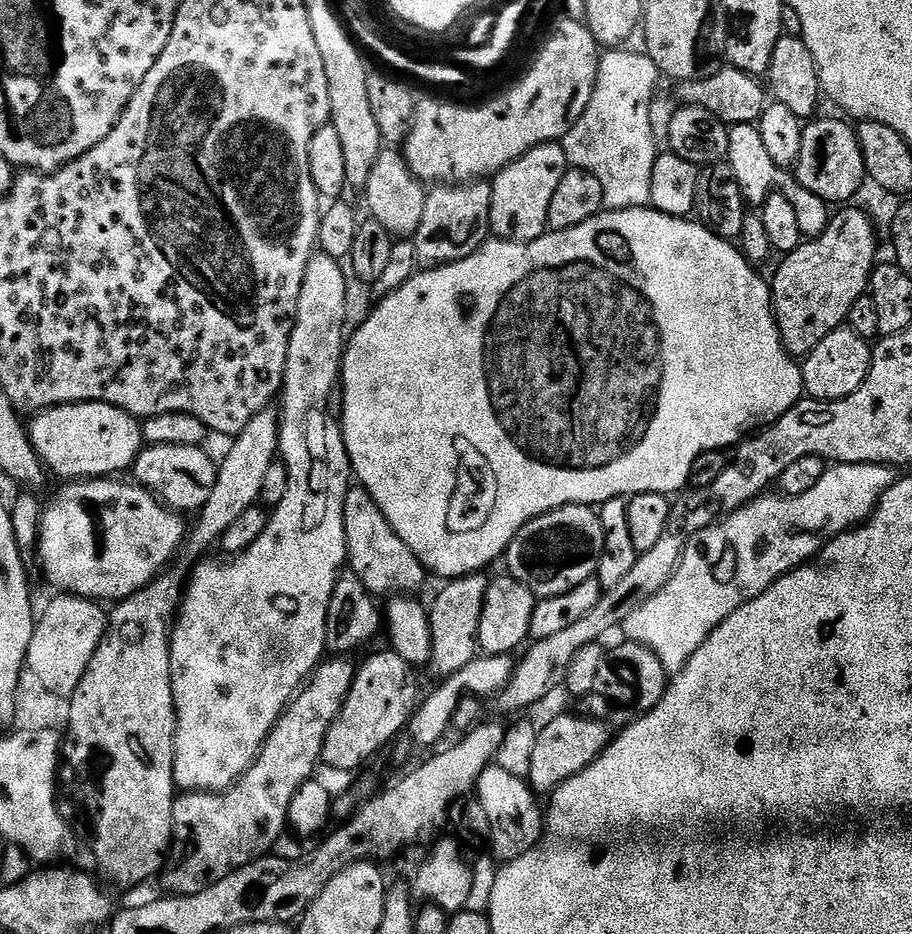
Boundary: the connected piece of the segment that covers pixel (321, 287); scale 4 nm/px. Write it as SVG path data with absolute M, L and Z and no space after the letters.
M323 254L313 255L312 260L306 266L306 278L302 282L302 294L298 298L298 310L296 311L296 321L292 327L292 333L290 334L290 346L288 347L288 353L286 354L286 370L284 371L284 387L282 389L282 401L284 400L284 408L280 412L280 451L279 455L282 457L282 463L288 468L288 489L286 490L286 498L282 498L282 502L277 508L271 509L268 517L268 525L266 530L262 530L262 538L258 538L258 542L254 542L254 546L250 546L247 551L240 553L239 556L229 559L229 564L223 564L220 560L208 560L197 563L195 567L191 569L188 577L188 583L184 590L184 598L180 602L178 609L178 615L174 621L174 627L172 629L172 689L174 690L174 702L176 703L176 753L174 754L174 778L176 779L177 789L184 792L222 792L225 788L231 788L245 772L248 771L248 767L256 761L256 755L260 753L260 748L268 741L268 736L272 732L272 727L280 721L280 715L288 708L288 705L296 699L296 693L308 683L313 672L320 667L322 661L326 656L326 614L330 610L330 598L334 594L334 586L340 581L342 573L346 568L346 561L348 558L348 547L346 546L346 530L344 529L344 499L348 493L350 487L350 465L348 462L348 451L344 445L344 433L341 425L336 423L330 418L330 414L327 413L328 397L335 393L338 388L338 381L342 376L342 365L344 362L344 350L346 347L346 332L344 336L344 327L348 324L348 280L350 276L347 271L342 269L341 261L330 258Z

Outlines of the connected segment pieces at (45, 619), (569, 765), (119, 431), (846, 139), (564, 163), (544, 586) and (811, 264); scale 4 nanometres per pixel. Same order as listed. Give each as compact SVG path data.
M60 594L57 597L57 600L49 602L44 613L39 613L34 638L30 638L26 668L38 674L46 689L54 695L71 697L100 645L108 626L108 616L100 609L103 607L97 601L71 594Z
M583 714L577 716L556 716L548 725L541 727L537 734L534 758L531 759L527 781L532 791L537 794L551 794L562 787L567 780L582 774L598 757L603 754L610 743L609 725L602 720L590 720Z
M59 404L56 408L48 408L45 412L33 415L31 420L28 437L32 439L34 450L39 454L45 469L51 475L53 472L61 476L64 482L98 480L127 473L138 458L140 449L145 447L141 421L126 410L109 404Z
M820 119L804 124L802 150L798 150L794 175L799 184L806 186L806 190L813 194L818 194L818 198L825 200L829 206L844 206L855 201L852 199L859 194L860 187L866 184L862 146L856 137L856 128L847 119Z
M557 142L538 146L497 172L491 181L491 235L502 240L513 240L516 244L528 244L545 235L554 190L558 190L558 182L562 182L569 167L563 143Z
M567 504L518 530L506 553L507 575L522 582L538 598L566 594L566 590L574 590L574 586L582 586L582 582L595 577L603 541L597 509L586 504Z
M844 206L840 212L829 219L826 230L815 238L805 239L804 243L783 257L784 260L776 268L776 277L771 277L772 312L776 316L776 325L780 331L780 337L784 343L784 349L794 358L809 356L836 328L845 327L850 306L858 302L860 296L869 291L872 282L872 270L877 267L876 260L876 228L872 220L860 208L856 206Z

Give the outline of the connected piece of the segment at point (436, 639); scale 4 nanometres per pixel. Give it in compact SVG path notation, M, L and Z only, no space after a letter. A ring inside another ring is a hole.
M484 574L461 576L458 580L445 583L444 589L430 604L432 622L432 660L441 677L453 676L462 666L475 660L480 647L478 626L482 622L482 606L486 598L489 577Z

